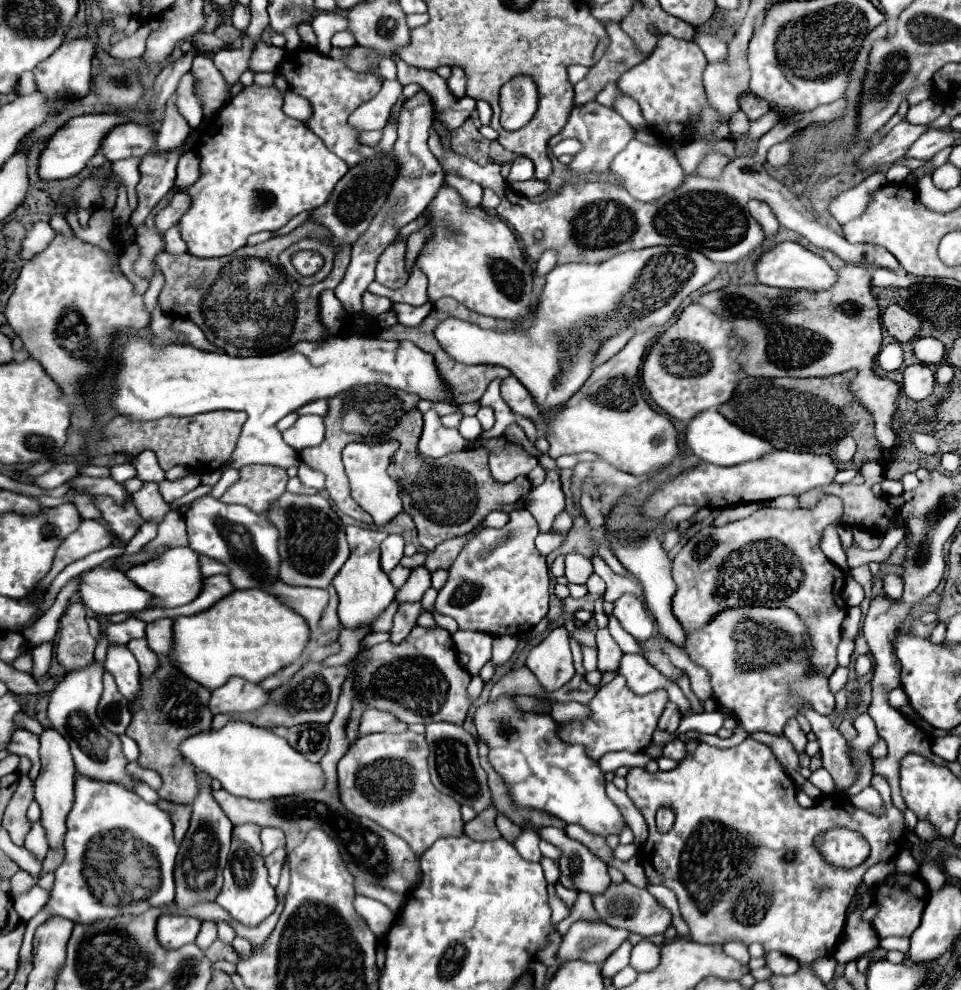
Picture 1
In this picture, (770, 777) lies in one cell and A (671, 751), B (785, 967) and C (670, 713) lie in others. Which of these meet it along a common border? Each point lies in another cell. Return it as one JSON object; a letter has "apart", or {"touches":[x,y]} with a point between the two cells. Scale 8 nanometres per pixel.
{"A":{"touches":[685,754]},"B":{"touches":[786,954]},"C":"apart"}

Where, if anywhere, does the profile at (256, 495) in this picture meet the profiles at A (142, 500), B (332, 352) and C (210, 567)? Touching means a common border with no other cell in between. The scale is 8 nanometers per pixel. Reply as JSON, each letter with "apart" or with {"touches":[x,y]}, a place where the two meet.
{"A":"apart","B":{"touches":[264,463]},"C":"apart"}

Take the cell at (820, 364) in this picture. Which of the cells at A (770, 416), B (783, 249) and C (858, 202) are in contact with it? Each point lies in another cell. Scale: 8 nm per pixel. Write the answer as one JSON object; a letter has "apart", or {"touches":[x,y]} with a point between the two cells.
{"A":{"touches":[857,399]},"B":{"touches":[798,289]},"C":"apart"}

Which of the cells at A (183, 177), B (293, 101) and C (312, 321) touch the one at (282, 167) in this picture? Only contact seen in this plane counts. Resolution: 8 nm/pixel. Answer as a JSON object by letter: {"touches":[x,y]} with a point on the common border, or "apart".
{"A":{"touches":[199,170]},"B":{"touches":[287,114]},"C":{"touches":[216,257]}}

